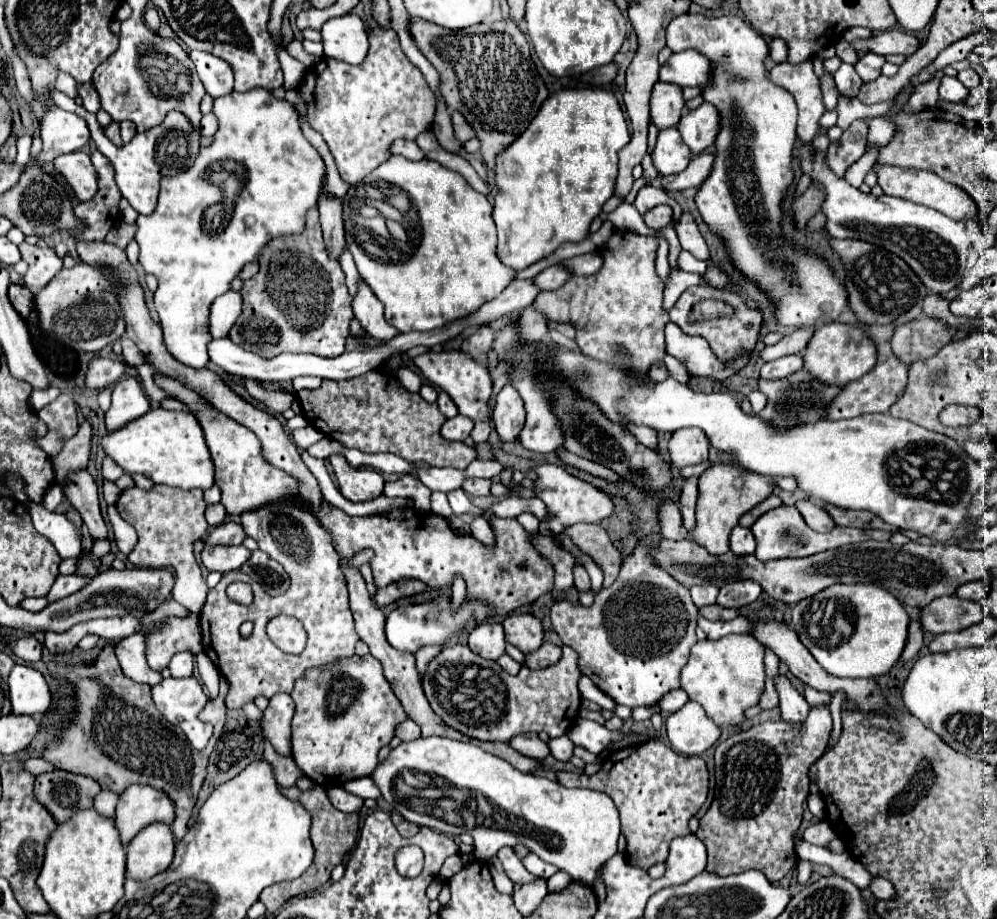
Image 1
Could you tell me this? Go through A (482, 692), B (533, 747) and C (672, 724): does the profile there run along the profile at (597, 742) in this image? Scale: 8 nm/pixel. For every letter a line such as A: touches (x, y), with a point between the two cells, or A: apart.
A: touches (572, 726)
B: apart
C: apart

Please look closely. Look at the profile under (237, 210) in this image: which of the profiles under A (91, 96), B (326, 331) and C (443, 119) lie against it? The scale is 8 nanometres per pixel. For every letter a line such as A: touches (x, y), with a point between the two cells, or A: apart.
A: apart
B: touches (287, 235)
C: apart

